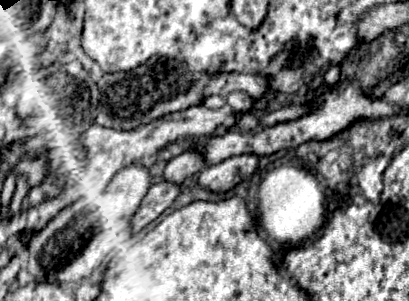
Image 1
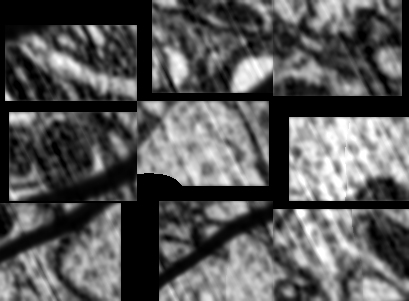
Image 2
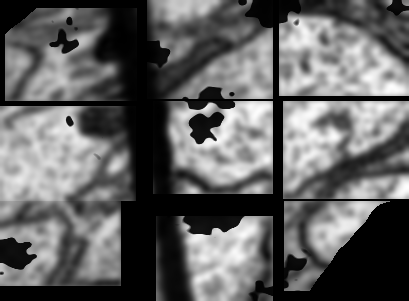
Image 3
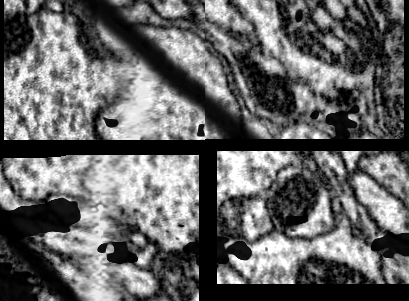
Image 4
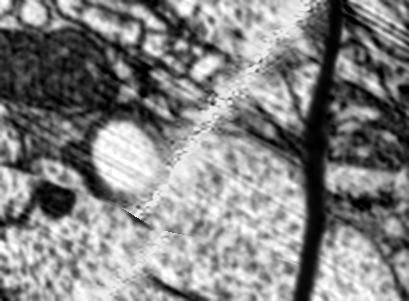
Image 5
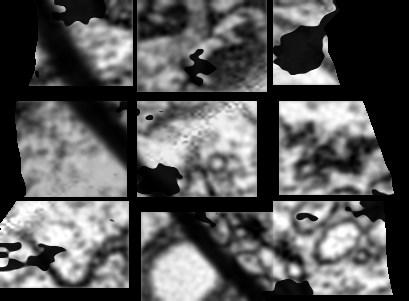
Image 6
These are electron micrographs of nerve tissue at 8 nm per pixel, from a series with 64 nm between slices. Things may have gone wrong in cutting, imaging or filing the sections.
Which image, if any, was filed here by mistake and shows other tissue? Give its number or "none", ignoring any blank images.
3

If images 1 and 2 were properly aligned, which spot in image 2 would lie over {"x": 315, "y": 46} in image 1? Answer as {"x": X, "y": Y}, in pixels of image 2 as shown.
{"x": 338, "y": 23}

